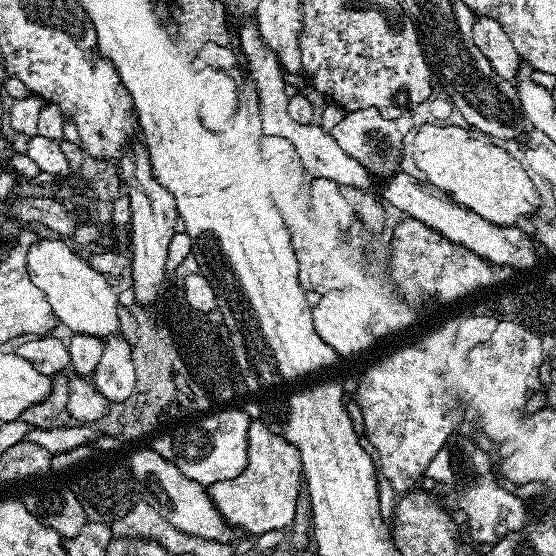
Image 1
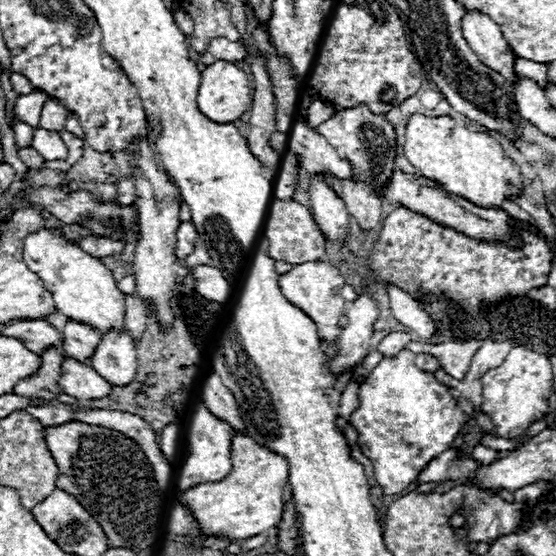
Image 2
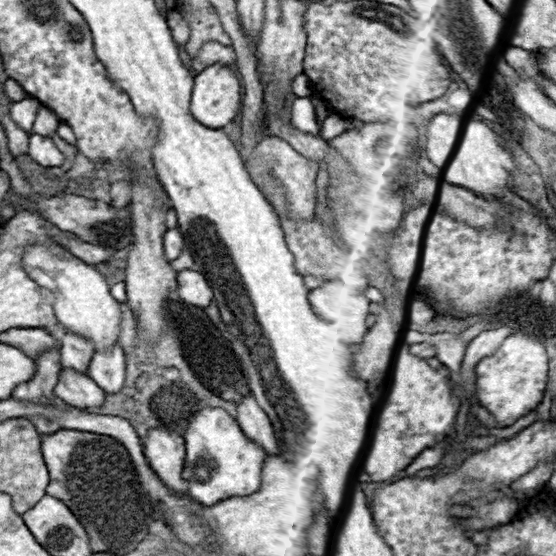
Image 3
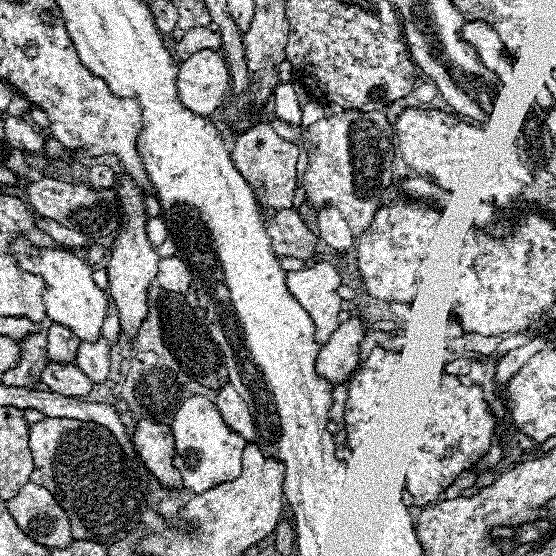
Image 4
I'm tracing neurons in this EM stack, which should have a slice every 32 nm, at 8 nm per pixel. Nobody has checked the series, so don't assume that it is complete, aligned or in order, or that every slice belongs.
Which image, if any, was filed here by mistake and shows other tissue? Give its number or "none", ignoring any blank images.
none

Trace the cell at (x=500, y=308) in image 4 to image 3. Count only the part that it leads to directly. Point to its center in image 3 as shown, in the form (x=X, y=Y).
(x=468, y=269)

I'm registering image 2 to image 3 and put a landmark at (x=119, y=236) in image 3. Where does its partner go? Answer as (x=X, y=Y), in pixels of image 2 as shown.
(x=127, y=230)

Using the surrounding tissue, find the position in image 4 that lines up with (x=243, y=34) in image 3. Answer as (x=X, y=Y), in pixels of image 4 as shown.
(x=232, y=22)

